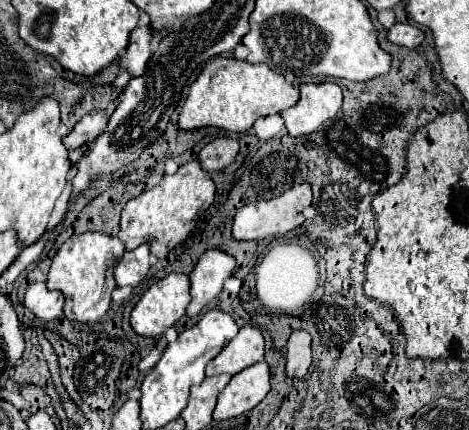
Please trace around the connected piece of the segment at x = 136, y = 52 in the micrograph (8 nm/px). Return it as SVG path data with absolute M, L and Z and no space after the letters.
M136 27L130 33L130 43L120 59L120 69L128 71L130 77L144 75L146 63L150 59L150 37L152 37L150 27Z

